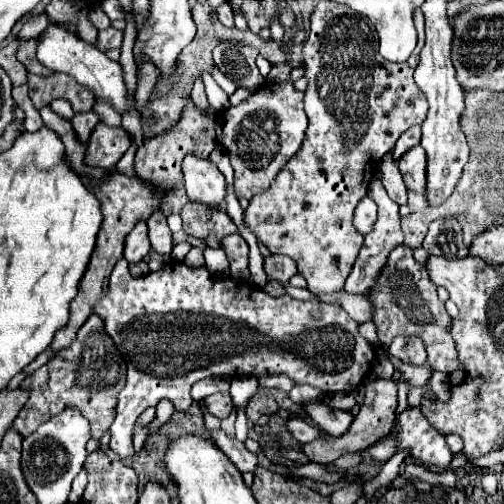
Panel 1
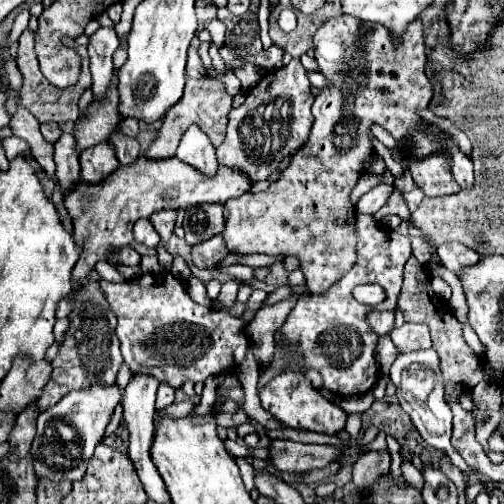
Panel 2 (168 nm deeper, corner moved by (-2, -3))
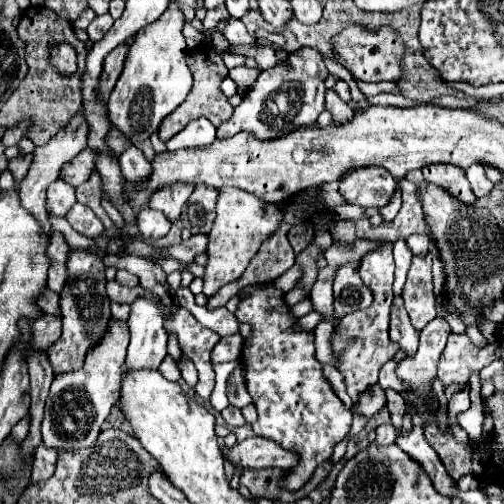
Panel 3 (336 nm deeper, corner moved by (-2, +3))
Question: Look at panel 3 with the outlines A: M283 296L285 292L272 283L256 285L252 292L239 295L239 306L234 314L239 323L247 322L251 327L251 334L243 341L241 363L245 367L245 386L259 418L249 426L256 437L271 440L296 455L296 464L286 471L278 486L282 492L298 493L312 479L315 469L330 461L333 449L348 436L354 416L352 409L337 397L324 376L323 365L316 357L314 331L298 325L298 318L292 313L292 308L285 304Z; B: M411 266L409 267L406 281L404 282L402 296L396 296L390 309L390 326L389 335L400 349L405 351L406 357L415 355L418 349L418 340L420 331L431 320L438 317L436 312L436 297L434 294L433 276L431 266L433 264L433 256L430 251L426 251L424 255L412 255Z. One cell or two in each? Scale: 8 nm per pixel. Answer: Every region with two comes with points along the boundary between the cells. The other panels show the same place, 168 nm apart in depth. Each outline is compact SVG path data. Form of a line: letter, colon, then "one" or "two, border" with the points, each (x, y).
A: one
B: two, border (402, 296), (403, 307), (408, 313), (409, 321), (419, 331)

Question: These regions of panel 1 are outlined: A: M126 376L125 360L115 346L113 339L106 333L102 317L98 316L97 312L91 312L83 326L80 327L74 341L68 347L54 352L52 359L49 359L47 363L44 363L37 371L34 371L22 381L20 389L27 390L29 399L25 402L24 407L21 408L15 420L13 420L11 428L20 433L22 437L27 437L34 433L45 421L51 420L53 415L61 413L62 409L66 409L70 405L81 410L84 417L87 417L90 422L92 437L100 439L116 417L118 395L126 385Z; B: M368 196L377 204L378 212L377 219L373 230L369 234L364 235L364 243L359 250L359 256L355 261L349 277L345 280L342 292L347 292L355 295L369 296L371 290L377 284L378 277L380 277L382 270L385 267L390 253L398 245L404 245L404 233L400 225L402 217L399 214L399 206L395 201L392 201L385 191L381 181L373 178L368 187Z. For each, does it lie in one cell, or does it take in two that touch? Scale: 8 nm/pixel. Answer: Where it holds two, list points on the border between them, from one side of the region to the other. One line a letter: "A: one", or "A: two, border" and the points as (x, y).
A: one
B: one

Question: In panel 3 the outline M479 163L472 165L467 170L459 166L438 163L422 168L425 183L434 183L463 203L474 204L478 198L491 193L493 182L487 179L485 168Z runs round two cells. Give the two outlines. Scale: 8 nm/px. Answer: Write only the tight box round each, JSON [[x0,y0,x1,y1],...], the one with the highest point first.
[[422,163,478,204],[466,163,494,198]]

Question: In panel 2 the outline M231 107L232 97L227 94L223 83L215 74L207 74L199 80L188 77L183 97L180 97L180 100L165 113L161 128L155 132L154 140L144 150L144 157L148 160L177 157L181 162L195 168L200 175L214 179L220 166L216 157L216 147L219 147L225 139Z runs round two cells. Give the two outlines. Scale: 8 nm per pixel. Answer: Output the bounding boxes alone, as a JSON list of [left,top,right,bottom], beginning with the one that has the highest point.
[[144,74,232,160],[175,125,220,179]]

